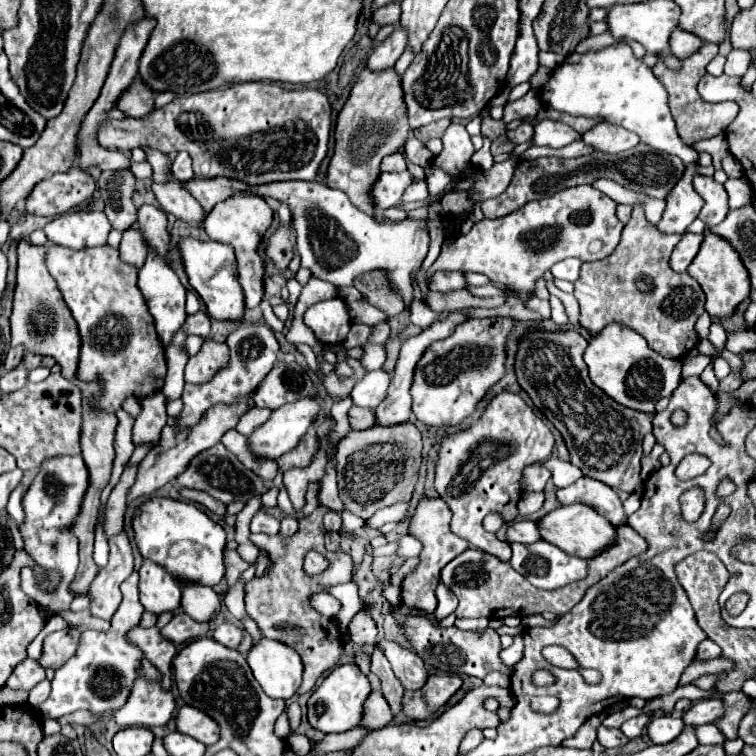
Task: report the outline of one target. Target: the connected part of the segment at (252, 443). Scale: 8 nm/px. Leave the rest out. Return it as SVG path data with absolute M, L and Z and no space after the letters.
M310 396L304 398L304 402L294 402L292 406L274 410L272 416L264 424L256 426L248 436L250 452L258 460L278 460L298 444L316 414L318 402Z

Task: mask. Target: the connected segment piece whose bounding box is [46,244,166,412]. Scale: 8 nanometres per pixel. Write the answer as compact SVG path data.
M50 244L46 248L46 268L58 282L82 336L78 378L84 382L102 380L104 396L100 406L116 412L122 406L122 400L130 394L146 398L156 394L156 390L162 390L166 358L144 296L136 286L138 270L120 262L118 250L108 244L88 250L68 250Z

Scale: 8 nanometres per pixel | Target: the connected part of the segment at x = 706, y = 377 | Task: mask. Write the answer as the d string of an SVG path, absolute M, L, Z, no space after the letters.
M716 356L711 358L711 362L705 368L705 370L700 375L701 380L709 387L709 389L716 393L719 387L719 381L714 374L714 360L716 360Z

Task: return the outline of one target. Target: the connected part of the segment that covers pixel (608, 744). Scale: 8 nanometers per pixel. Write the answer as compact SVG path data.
M600 726L600 728L598 728L598 742L600 742L604 748L622 748L622 746L626 746L630 740L622 734L622 730L612 730L612 728Z

